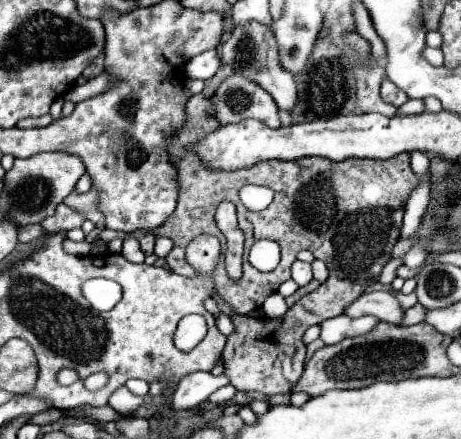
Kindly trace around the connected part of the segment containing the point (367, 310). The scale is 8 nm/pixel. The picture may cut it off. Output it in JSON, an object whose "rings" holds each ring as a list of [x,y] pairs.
{"rings":[[[371,292],[359,296],[349,308],[343,312],[349,318],[359,318],[363,314],[375,314],[379,320],[389,324],[399,324],[403,318],[403,308],[399,306],[393,292]]]}

